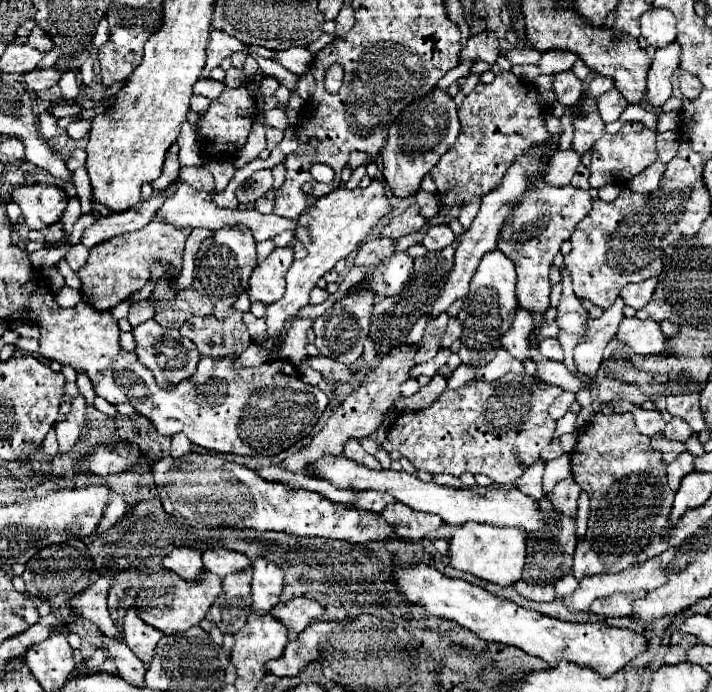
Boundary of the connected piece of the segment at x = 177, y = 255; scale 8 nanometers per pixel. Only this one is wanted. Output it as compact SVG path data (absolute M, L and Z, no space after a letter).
M154 218L138 232L120 234L90 248L88 262L78 272L82 280L82 294L94 308L112 310L120 302L128 300L134 292L138 292L150 280L150 272L156 262L164 264L168 274L180 274L184 242L190 236L190 232L192 228L176 228L168 222Z

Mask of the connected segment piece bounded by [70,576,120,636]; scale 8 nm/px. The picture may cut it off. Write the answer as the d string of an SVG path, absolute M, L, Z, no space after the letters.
M102 576L96 582L90 584L90 588L86 588L84 592L80 592L78 596L74 596L72 602L72 610L80 616L80 618L88 618L92 620L98 628L102 628L102 632L106 636L118 636L120 632L116 630L106 600L108 600L108 590L112 588L110 578Z

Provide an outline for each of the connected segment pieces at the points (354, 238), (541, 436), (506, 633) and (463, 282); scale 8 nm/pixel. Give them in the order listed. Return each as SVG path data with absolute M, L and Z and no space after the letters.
M372 180L372 184L368 188L354 188L354 190L346 190L346 188L338 188L334 192L330 192L328 196L320 198L318 202L314 202L314 206L310 206L306 210L306 214L300 216L298 220L298 228L296 228L296 236L304 242L304 246L308 251L308 255L300 262L294 262L292 268L286 274L286 294L270 304L266 308L266 338L264 342L256 342L262 348L272 350L274 344L278 342L284 324L294 318L298 314L298 310L302 306L308 304L308 294L312 288L316 288L318 280L336 266L338 260L346 258L350 252L354 252L358 248L358 244L372 232L372 228L386 216L390 214L392 206L388 202L386 196L386 188L382 186L380 180Z
M506 374L492 384L476 380L476 386L464 386L458 390L446 388L440 398L436 398L428 408L416 412L404 412L396 418L392 428L382 442L382 448L387 452L398 451L405 456L416 470L424 470L430 474L454 474L460 476L464 472L470 474L486 474L498 484L512 484L522 472L538 460L540 450L546 448L556 430L556 420L550 418L548 406L562 394L562 388L538 388L532 384L532 378L520 374Z
M416 564L398 568L394 574L396 588L414 604L420 604L428 614L442 616L458 622L460 626L476 632L484 640L516 646L526 654L546 660L550 666L558 666L560 660L590 666L600 676L612 676L624 668L632 658L646 652L648 640L640 632L626 628L612 628L602 622L596 624L572 624L560 622L550 616L542 616L534 610L520 608L514 602L506 602L480 586L464 580L452 580L428 564Z
M528 150L526 154L522 154L522 156L508 168L508 172L504 174L502 184L500 184L496 190L492 190L490 194L486 194L486 196L482 198L480 212L478 212L478 216L474 218L470 230L466 230L466 232L462 234L460 244L458 244L458 248L456 248L452 272L448 274L446 284L442 286L442 290L440 290L440 294L438 294L438 300L434 302L434 308L430 310L432 318L436 318L436 316L442 314L442 312L448 312L448 308L452 306L454 300L468 296L468 284L470 284L470 280L472 280L472 276L474 276L474 272L476 272L476 268L478 268L482 256L496 248L496 238L498 238L498 232L500 232L502 222L504 222L506 216L510 214L510 206L520 198L522 192L526 192L526 184L528 184L526 178L530 178L532 174L536 174L536 170L538 170L538 156L530 156L530 150Z

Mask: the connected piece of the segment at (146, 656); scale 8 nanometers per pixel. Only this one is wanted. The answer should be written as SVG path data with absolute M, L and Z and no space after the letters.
M128 608L126 618L124 618L124 642L126 646L130 646L130 650L134 650L134 654L144 662L150 664L154 658L154 648L158 644L158 640L162 638L160 630L144 624L134 608Z

